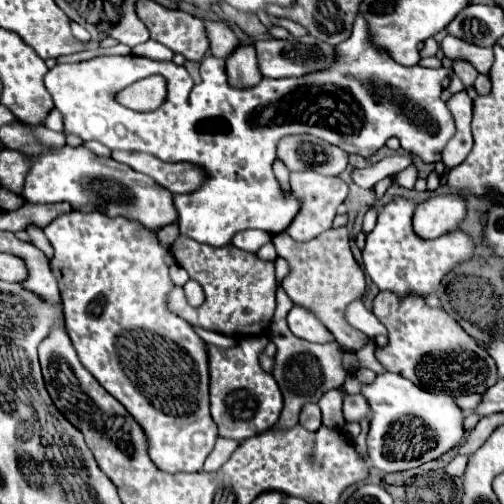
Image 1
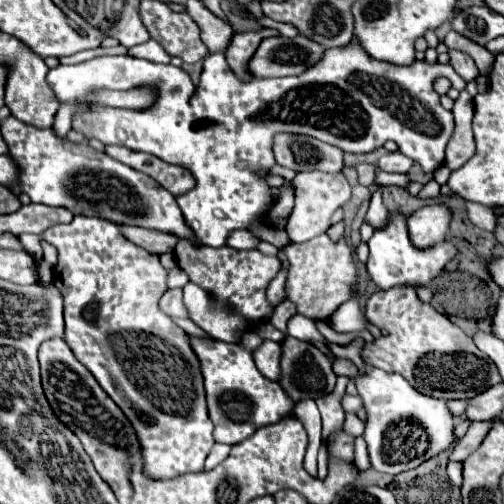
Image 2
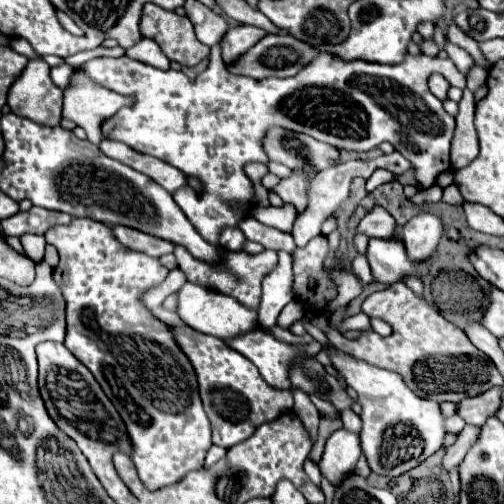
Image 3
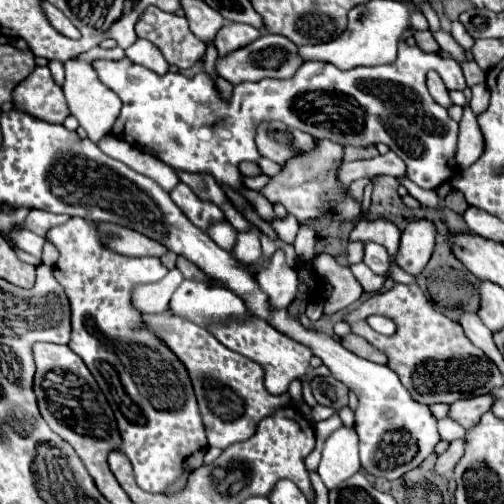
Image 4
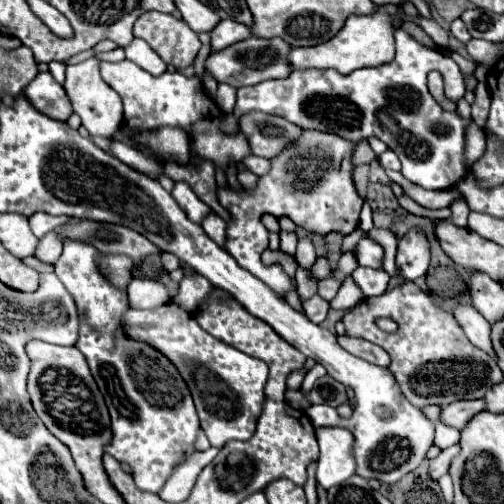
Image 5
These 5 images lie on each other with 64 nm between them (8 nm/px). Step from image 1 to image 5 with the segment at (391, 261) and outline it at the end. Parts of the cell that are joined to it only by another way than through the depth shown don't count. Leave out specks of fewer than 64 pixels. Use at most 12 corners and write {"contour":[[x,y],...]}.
{"contour":[[364,238],[354,248],[360,266],[382,268],[380,244]]}

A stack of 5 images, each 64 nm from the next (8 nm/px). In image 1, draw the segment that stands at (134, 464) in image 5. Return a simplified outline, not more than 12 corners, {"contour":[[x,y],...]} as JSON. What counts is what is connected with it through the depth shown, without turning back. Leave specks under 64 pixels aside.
{"contour":[[60,214],[54,248],[82,366],[164,472],[218,440],[208,344],[168,308],[152,230]]}

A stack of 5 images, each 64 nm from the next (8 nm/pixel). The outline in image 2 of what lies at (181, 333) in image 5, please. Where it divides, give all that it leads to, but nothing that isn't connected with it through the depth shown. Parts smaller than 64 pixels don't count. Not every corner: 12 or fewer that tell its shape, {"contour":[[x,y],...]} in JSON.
{"contour":[[192,336],[216,442],[280,422],[292,400],[236,344]]}

